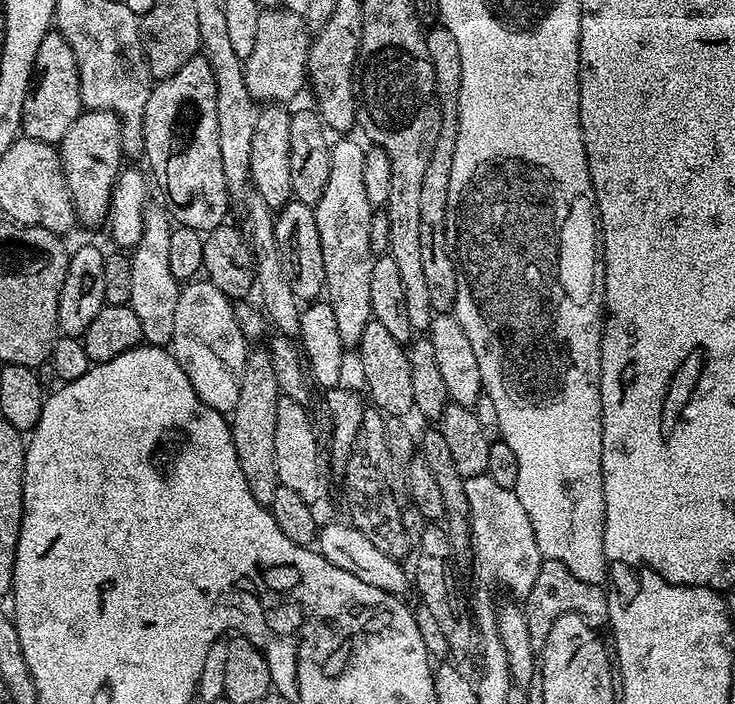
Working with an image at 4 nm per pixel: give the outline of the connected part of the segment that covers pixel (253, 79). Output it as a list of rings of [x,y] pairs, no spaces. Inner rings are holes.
[[[283,6],[261,11],[258,18],[258,42],[254,42],[254,50],[250,50],[250,58],[244,61],[244,77],[246,90],[250,90],[252,99],[257,102],[289,102],[306,84],[306,65],[310,47],[310,33],[303,15],[299,11],[287,12]]]

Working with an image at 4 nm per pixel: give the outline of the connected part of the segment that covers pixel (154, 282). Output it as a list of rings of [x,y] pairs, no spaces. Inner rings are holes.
[[[149,207],[144,214],[144,233],[135,248],[131,249],[131,289],[128,304],[142,322],[143,343],[148,346],[171,345],[174,334],[174,310],[178,306],[181,281],[170,270],[170,236],[174,224],[163,207]]]

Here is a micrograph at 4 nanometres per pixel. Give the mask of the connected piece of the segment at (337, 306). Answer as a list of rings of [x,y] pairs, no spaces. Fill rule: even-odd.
[[[340,138],[332,144],[330,178],[326,178],[326,190],[314,211],[318,222],[318,238],[322,238],[322,258],[326,266],[324,290],[328,305],[334,310],[338,322],[338,335],[345,349],[357,347],[362,330],[372,320],[370,306],[370,270],[374,259],[370,250],[370,222],[374,205],[366,198],[366,182],[362,182],[362,162],[365,145],[356,140]]]

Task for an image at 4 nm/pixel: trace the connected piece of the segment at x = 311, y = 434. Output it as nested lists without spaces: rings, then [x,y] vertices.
[[[280,397],[278,402],[278,418],[274,425],[274,466],[278,470],[280,487],[286,490],[294,490],[294,494],[302,497],[302,502],[319,506],[328,500],[328,492],[324,489],[324,480],[320,477],[320,452],[322,456],[322,444],[316,441],[316,428],[308,417],[309,409],[305,405],[294,402],[294,398]]]

